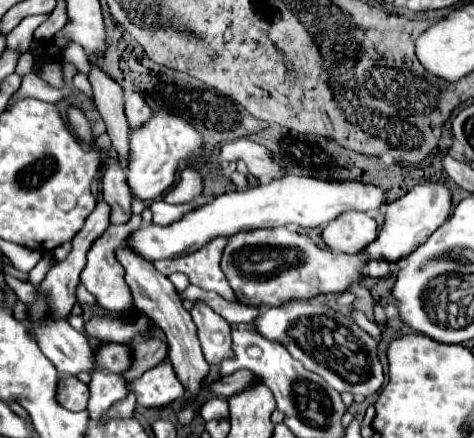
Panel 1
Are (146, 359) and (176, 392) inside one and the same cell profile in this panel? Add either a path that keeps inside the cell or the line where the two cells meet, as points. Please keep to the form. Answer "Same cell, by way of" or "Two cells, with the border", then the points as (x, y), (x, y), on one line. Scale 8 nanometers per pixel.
Two cells, with the border (128, 383), (142, 376), (147, 370), (157, 367), (161, 362), (168, 361)

